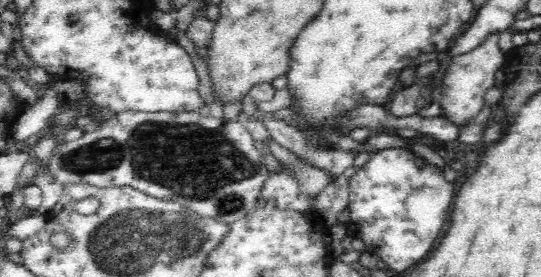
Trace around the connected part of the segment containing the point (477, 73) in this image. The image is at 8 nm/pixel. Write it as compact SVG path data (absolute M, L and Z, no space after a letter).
M491 32L474 50L451 58L442 80L441 98L438 103L443 110L443 116L456 126L462 127L470 118L478 116L478 112L485 105L487 90L495 86L494 74L503 68L505 61L505 54L498 45L499 36L499 32Z

